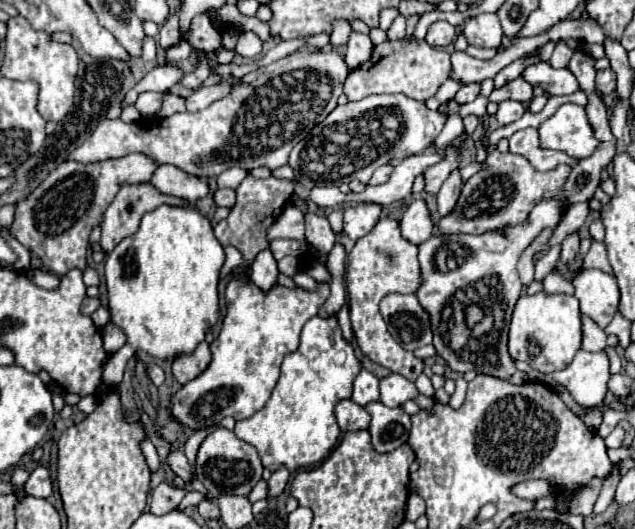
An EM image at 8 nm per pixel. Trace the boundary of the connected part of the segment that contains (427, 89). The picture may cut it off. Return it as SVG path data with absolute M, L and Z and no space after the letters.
M418 16L408 18L406 38L402 40L386 40L380 46L374 46L372 58L360 64L356 70L349 72L344 82L344 94L348 100L362 100L370 94L408 94L414 100L426 100L448 80L450 72L450 54L446 50L438 50L428 46L426 42L412 42L412 30L418 22Z

